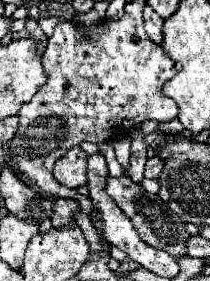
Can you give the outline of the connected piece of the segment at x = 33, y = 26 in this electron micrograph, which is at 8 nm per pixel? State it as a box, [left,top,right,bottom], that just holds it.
[26,18,46,52]

